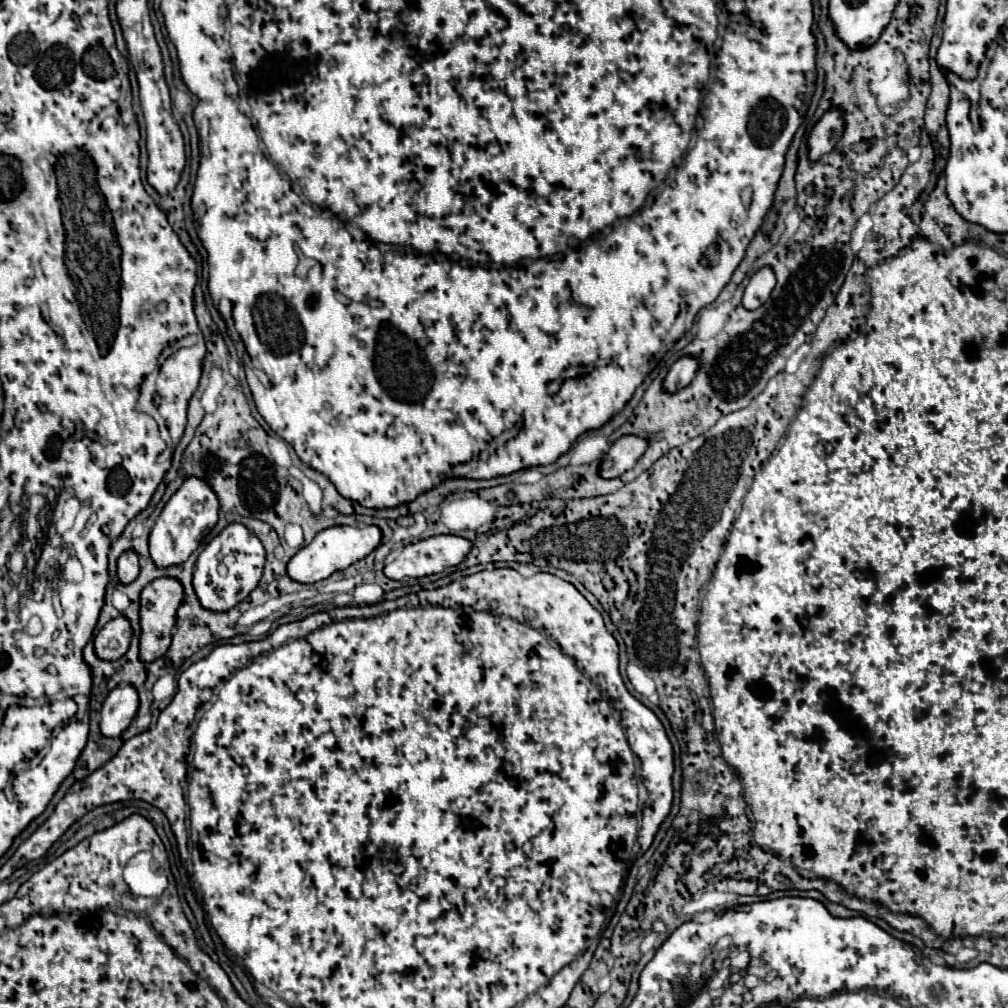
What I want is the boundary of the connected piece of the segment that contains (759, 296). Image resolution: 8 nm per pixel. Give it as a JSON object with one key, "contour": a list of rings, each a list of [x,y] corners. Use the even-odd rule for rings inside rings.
{"contour":[[[771,267],[759,269],[759,271],[751,277],[751,281],[749,281],[747,289],[745,289],[743,305],[745,305],[747,309],[757,309],[757,307],[761,307],[761,305],[769,299],[769,293],[773,291],[773,287],[775,287],[775,273],[773,273],[773,269],[771,269]]]}

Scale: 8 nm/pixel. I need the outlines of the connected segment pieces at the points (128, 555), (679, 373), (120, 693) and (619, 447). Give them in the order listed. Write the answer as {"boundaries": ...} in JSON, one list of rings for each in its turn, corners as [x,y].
{"boundaries":[[[[133,549],[121,553],[121,557],[117,561],[117,575],[119,575],[121,583],[131,583],[131,581],[137,579],[137,575],[139,575],[139,555]]],[[[683,355],[681,359],[677,359],[663,383],[663,387],[667,391],[679,391],[683,387],[687,387],[693,379],[695,379],[695,373],[699,371],[699,359],[697,357],[687,357]]],[[[117,685],[101,707],[101,733],[105,737],[119,737],[133,721],[139,709],[139,695],[133,685]]],[[[623,435],[619,437],[607,451],[607,455],[601,461],[601,477],[613,479],[623,475],[627,469],[631,469],[639,457],[647,451],[647,439],[635,437],[635,435]]]]}

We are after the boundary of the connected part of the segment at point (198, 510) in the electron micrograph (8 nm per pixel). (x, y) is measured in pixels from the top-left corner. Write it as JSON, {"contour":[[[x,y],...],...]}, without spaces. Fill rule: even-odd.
{"contour":[[[187,477],[183,485],[173,493],[173,497],[163,507],[157,517],[151,535],[149,535],[149,551],[157,567],[179,565],[187,561],[187,557],[199,547],[203,537],[215,527],[219,519],[219,499],[207,481],[199,481],[199,477]]]}

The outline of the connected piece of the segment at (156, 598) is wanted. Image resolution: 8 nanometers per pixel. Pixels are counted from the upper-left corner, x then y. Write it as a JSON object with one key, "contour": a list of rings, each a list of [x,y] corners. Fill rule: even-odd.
{"contour":[[[159,577],[143,589],[141,593],[141,639],[139,639],[141,661],[149,663],[165,655],[165,651],[171,645],[171,629],[177,621],[177,609],[181,601],[183,601],[183,585],[179,585],[175,577]]]}

